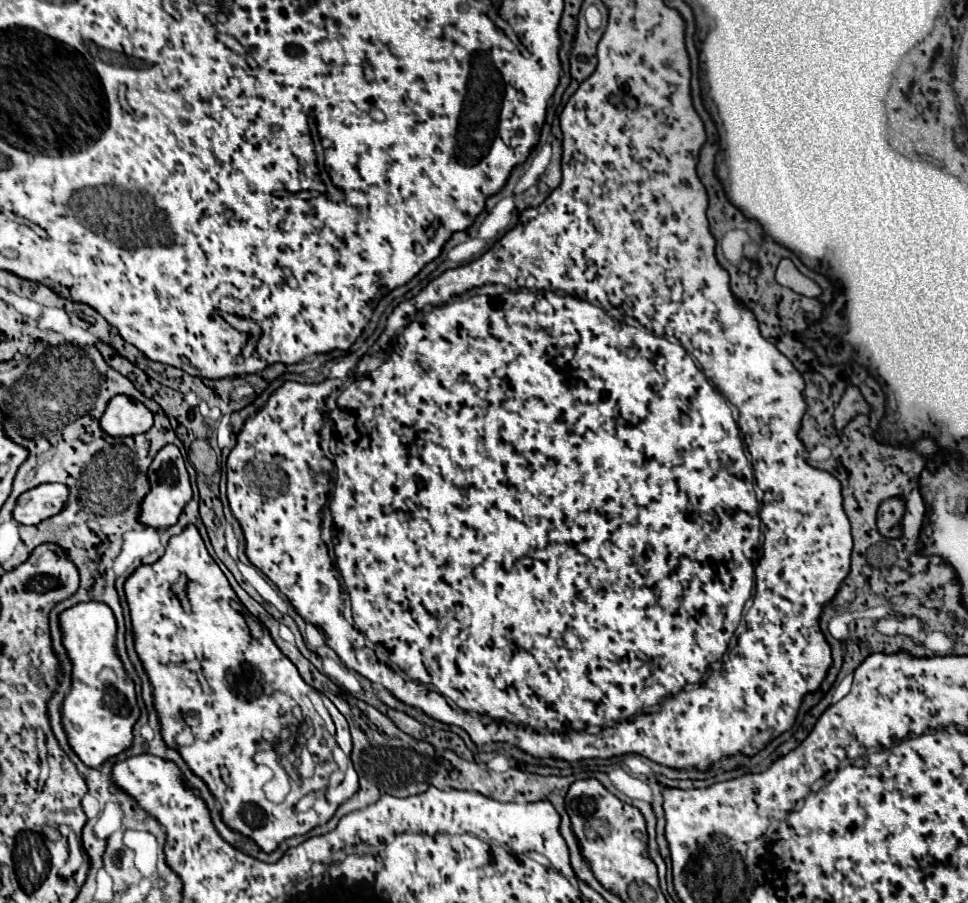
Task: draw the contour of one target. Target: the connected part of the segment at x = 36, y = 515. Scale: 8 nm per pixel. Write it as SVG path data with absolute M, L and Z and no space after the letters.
M60 483L38 485L22 493L14 507L14 519L22 525L38 525L40 521L54 517L68 505L68 487Z

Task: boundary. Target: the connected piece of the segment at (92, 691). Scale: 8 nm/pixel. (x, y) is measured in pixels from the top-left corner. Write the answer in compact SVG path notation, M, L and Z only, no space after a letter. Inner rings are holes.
M88 601L88 603L78 603L72 609L66 609L60 615L60 625L62 625L62 635L64 635L64 647L74 663L74 673L72 673L72 691L66 695L64 705L62 705L62 723L68 735L68 743L74 749L74 753L82 759L84 765L98 769L102 767L108 759L120 755L128 747L132 747L132 729L134 723L140 719L140 707L136 701L136 691L134 691L134 681L126 673L118 653L116 653L116 619L114 613L108 605L98 603L98 601ZM104 669L110 669L114 673L114 679L110 681L110 687L106 689L106 679L102 677Z

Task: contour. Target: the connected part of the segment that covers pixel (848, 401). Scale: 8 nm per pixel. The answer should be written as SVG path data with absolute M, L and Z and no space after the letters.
M848 385L834 409L832 423L836 425L836 429L844 429L844 425L848 425L848 421L852 421L860 413L868 413L868 401L860 397L860 389L856 385Z

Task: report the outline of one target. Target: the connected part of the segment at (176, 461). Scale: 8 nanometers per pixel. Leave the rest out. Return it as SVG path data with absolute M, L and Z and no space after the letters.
M166 445L164 449L160 449L158 455L154 457L150 469L148 469L148 477L150 477L150 493L142 501L140 521L144 525L148 525L148 527L166 529L166 527L170 527L170 525L174 525L178 521L182 509L192 499L190 477L188 477L184 457L182 457L180 449L176 445Z

